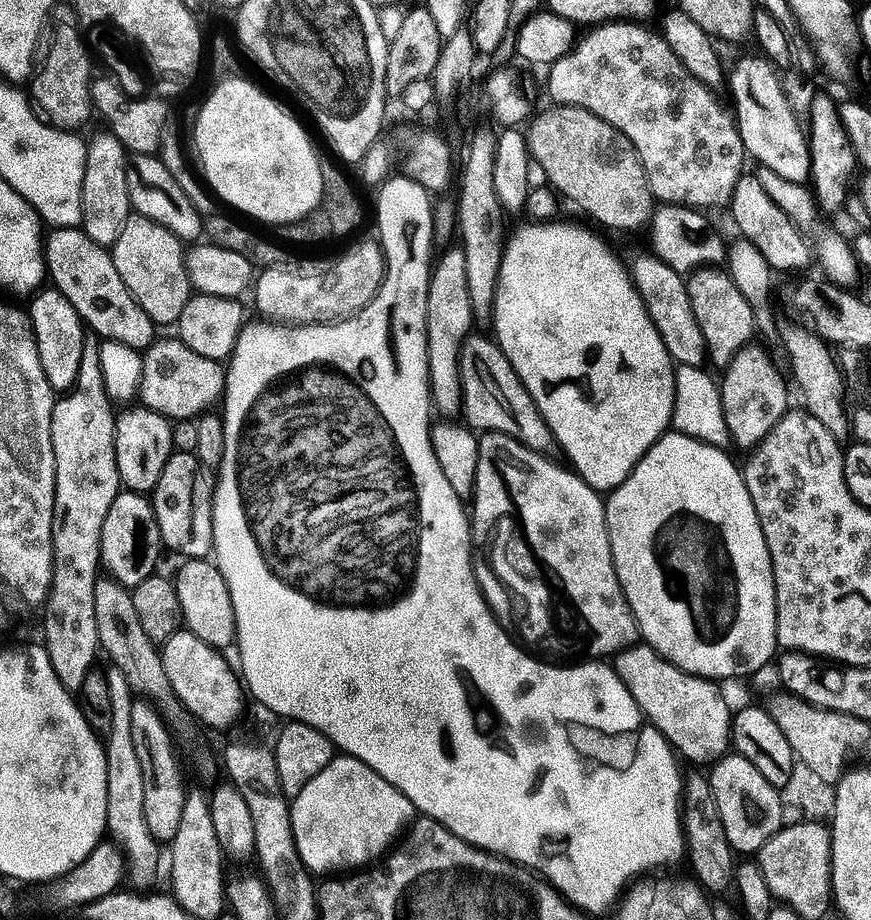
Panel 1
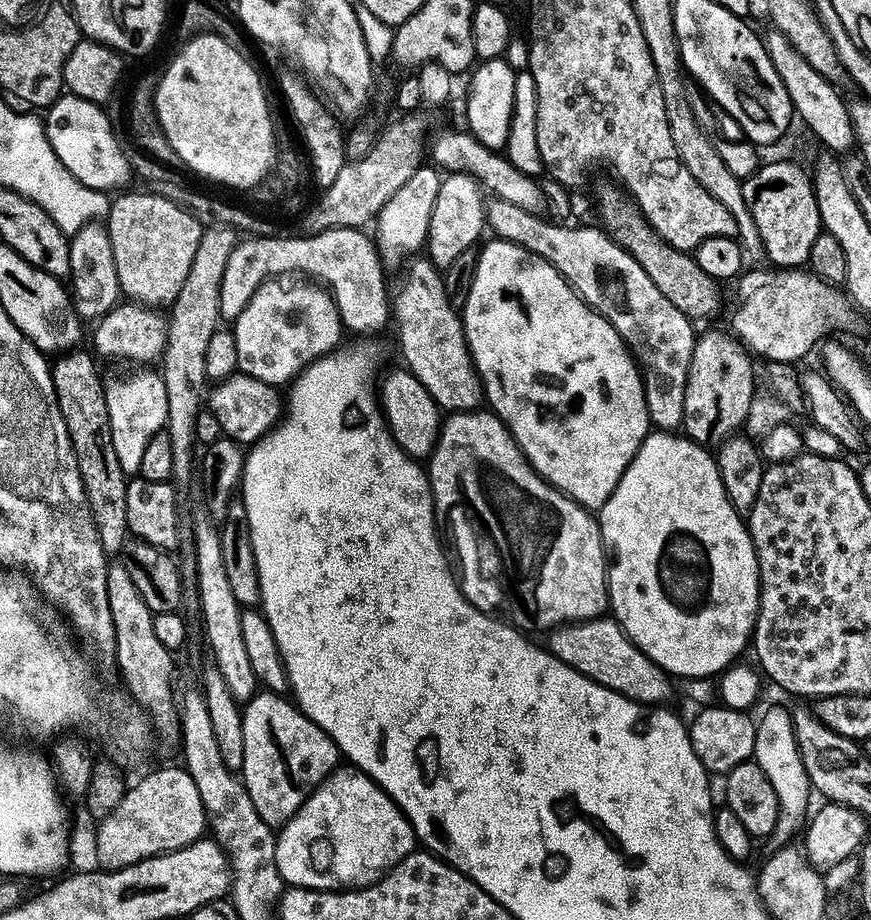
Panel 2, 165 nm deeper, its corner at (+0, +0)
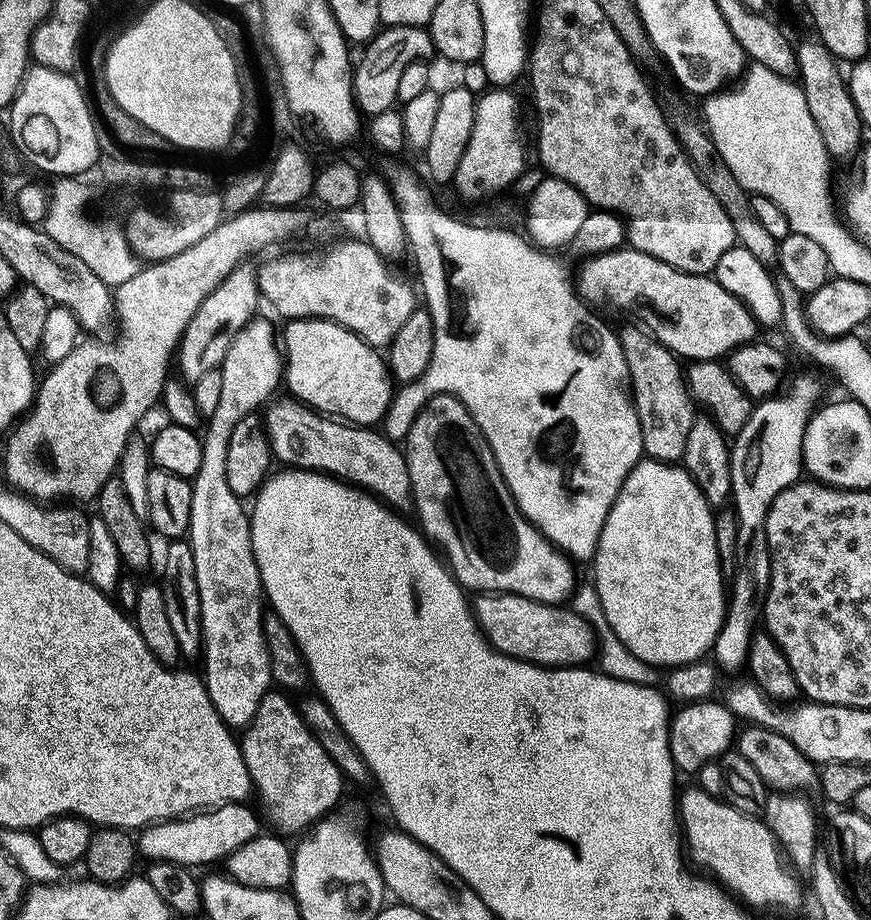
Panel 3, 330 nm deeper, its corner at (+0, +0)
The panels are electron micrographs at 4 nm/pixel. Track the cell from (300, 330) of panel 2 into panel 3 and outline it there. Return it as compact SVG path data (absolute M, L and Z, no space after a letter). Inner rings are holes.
M254 319L240 331L238 338L234 338L234 346L230 346L230 354L226 354L226 362L220 369L220 374L223 383L222 400L218 410L207 421L208 433L203 433L202 436L202 470L198 470L195 480L192 481L194 502L190 543L194 550L194 562L198 566L198 594L202 596L204 683L208 685L210 702L214 702L224 723L233 730L246 730L254 722L258 706L262 706L264 699L273 691L274 683L270 652L267 650L264 633L266 597L252 545L252 521L249 509L244 509L245 501L236 496L234 490L230 490L230 482L226 478L226 457L230 454L230 438L234 430L238 430L238 422L248 416L257 415L261 411L259 408L263 409L277 395L275 392L282 388L282 381L286 376L286 360L278 343L278 332L272 329L270 321Z

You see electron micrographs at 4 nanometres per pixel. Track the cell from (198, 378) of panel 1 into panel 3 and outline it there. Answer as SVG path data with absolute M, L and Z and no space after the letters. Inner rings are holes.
M295 398L287 399L277 399L267 409L269 412L266 415L272 455L279 463L280 460L284 463L281 465L292 470L322 472L326 476L335 476L345 484L372 493L376 499L383 500L393 510L413 507L408 458L399 443L389 440L383 431L325 416L314 408L305 408Z

